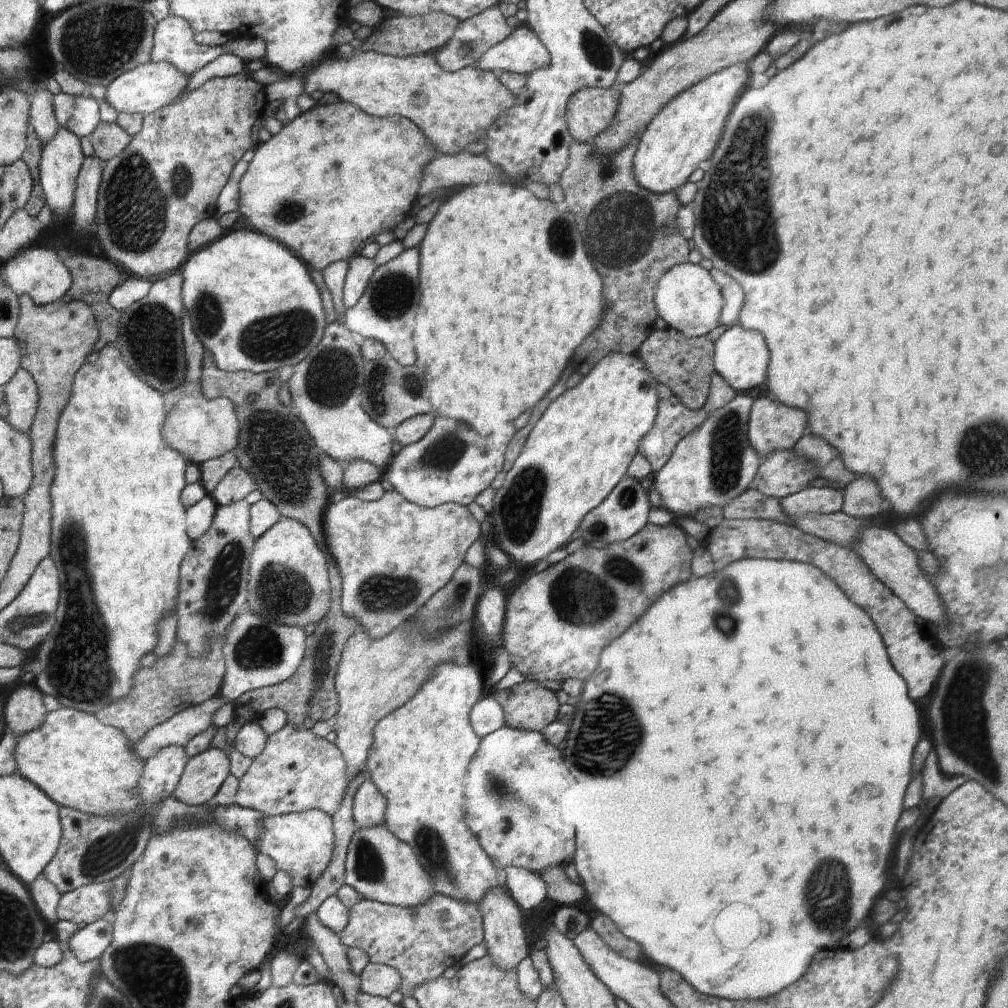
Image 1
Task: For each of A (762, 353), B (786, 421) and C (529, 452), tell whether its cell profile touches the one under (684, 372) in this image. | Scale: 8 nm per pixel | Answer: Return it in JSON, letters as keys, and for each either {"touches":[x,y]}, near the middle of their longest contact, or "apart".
{"A":{"touches":[714,356]},"B":"apart","C":{"touches":[647,368]}}

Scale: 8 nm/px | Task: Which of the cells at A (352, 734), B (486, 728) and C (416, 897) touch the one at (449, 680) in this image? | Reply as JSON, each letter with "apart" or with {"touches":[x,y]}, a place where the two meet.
{"A":{"touches":[399,707]},"B":{"touches":[469,719]},"C":{"touches":[413,854]}}

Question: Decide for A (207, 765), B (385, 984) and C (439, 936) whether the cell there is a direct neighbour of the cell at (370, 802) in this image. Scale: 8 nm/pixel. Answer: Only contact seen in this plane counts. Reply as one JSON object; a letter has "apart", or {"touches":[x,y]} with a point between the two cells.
{"A":"apart","B":"apart","C":"apart"}

